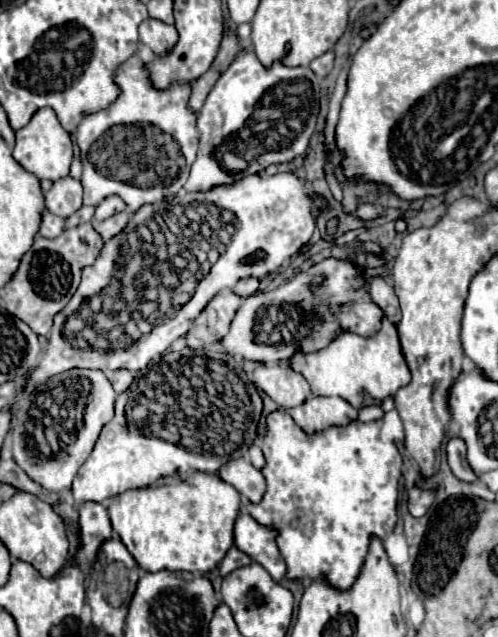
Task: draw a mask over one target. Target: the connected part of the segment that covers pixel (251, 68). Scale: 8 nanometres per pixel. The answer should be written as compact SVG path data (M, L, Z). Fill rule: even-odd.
M244 49L236 61L222 73L222 77L212 87L204 107L198 113L200 147L198 157L190 169L190 177L184 185L186 191L210 191L218 185L230 185L246 175L262 173L272 163L286 163L302 155L310 143L316 127L320 99L320 79L310 67L284 67L274 63L266 69L252 49Z

